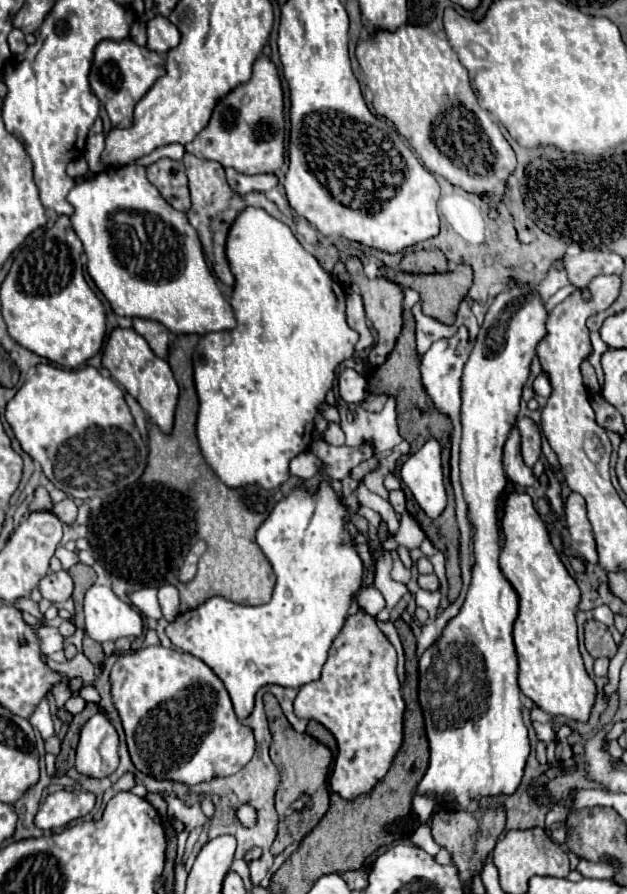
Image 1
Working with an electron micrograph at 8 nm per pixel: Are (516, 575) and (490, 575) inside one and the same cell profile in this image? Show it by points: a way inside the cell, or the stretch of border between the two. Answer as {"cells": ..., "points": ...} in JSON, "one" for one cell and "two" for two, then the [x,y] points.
{"cells":"two","points":[[500,544],[500,570],[506,577],[506,580],[510,582],[511,587],[514,588],[515,595],[518,595],[518,617],[514,622],[513,630]]}

